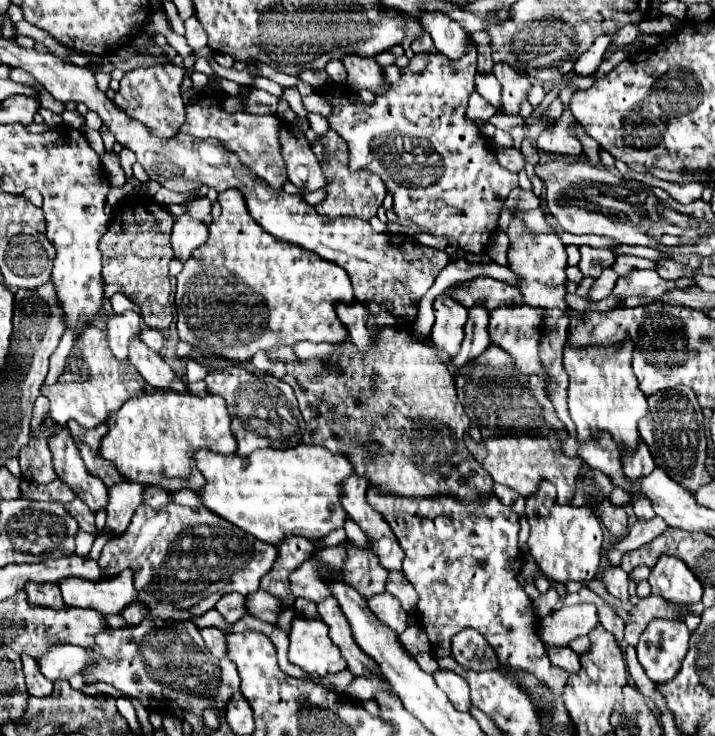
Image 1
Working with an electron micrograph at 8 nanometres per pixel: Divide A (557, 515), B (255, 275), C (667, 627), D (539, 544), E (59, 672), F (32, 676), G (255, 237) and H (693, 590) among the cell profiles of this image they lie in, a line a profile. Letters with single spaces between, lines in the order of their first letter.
A D
B G
C
E
F
H

